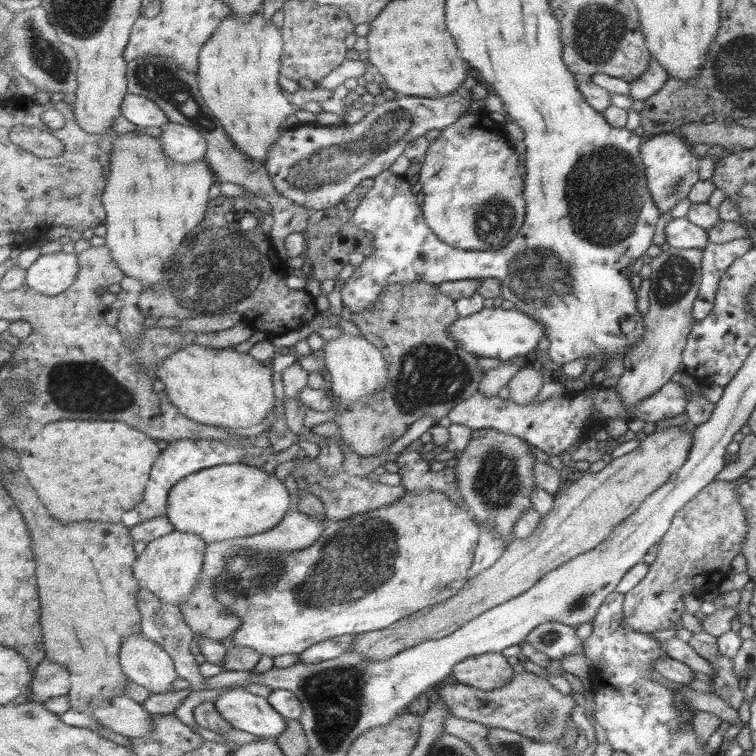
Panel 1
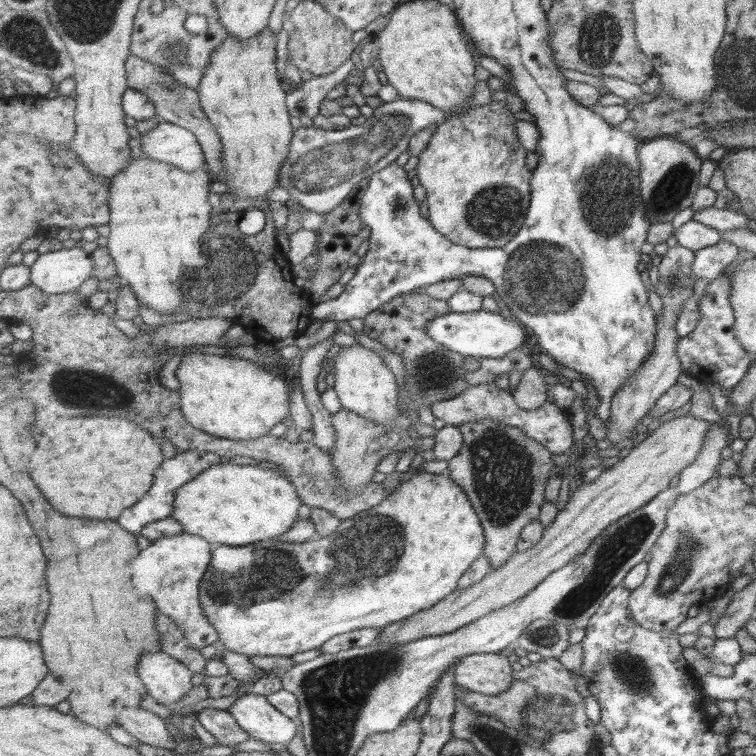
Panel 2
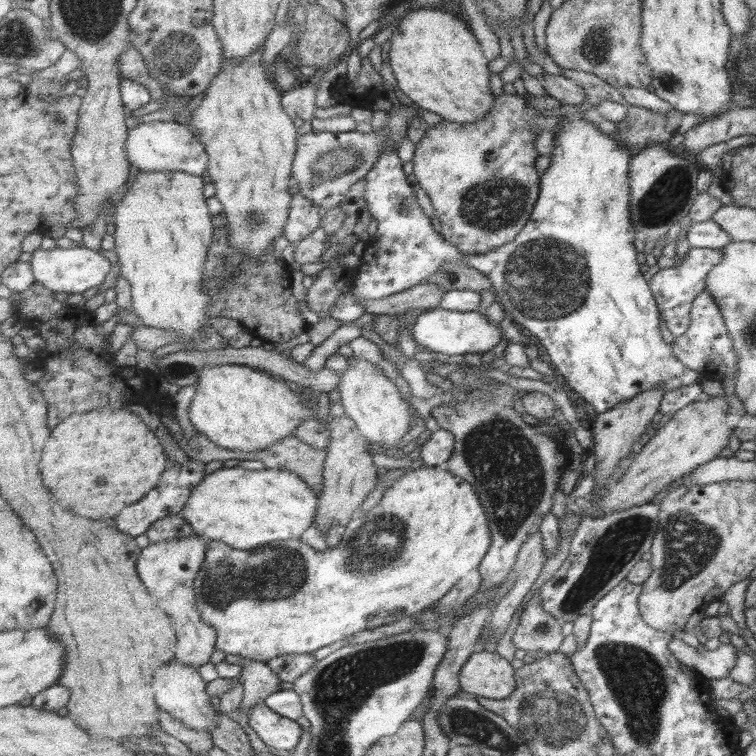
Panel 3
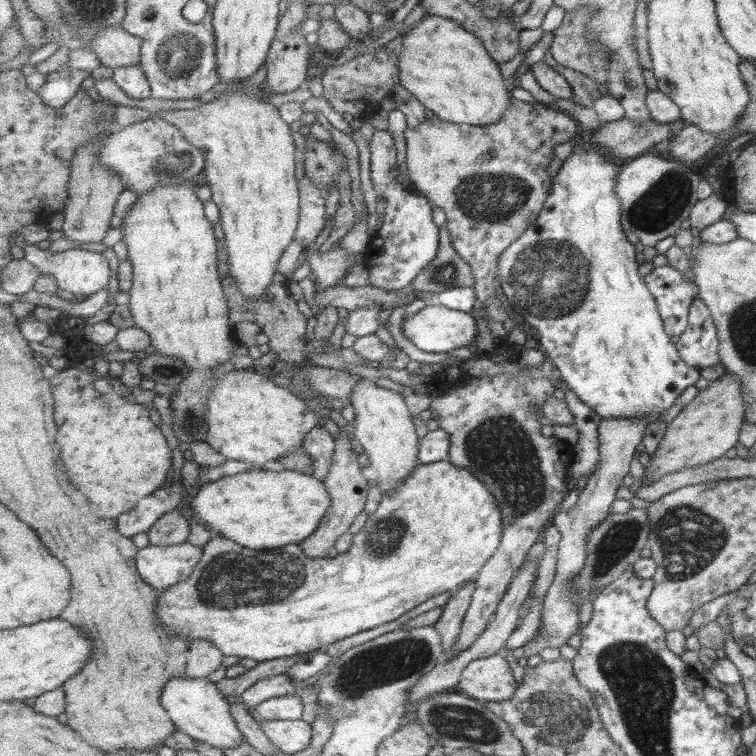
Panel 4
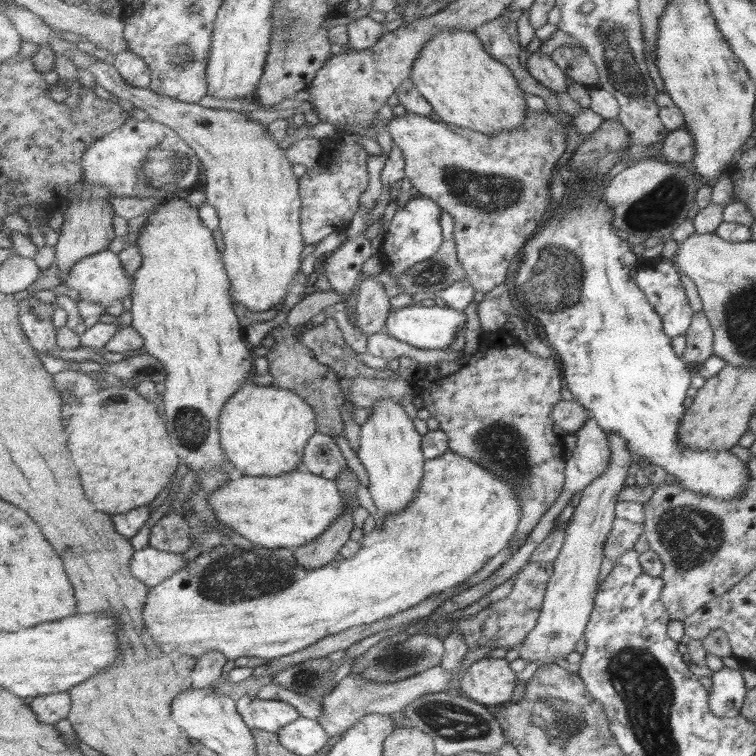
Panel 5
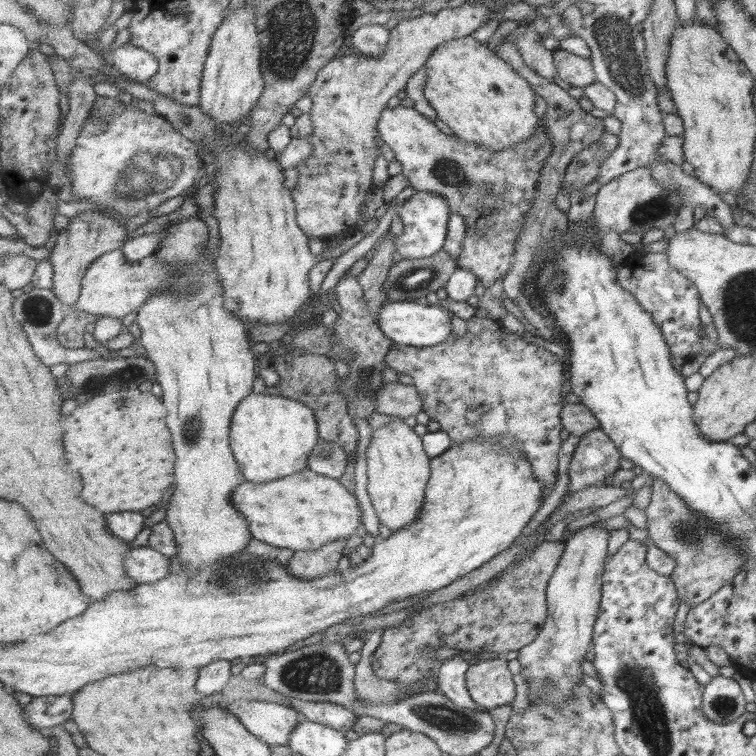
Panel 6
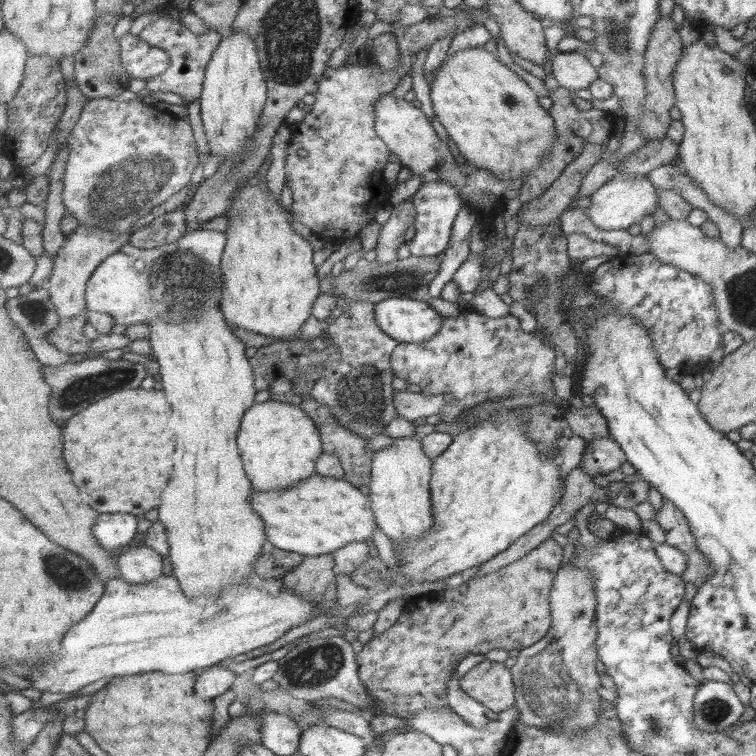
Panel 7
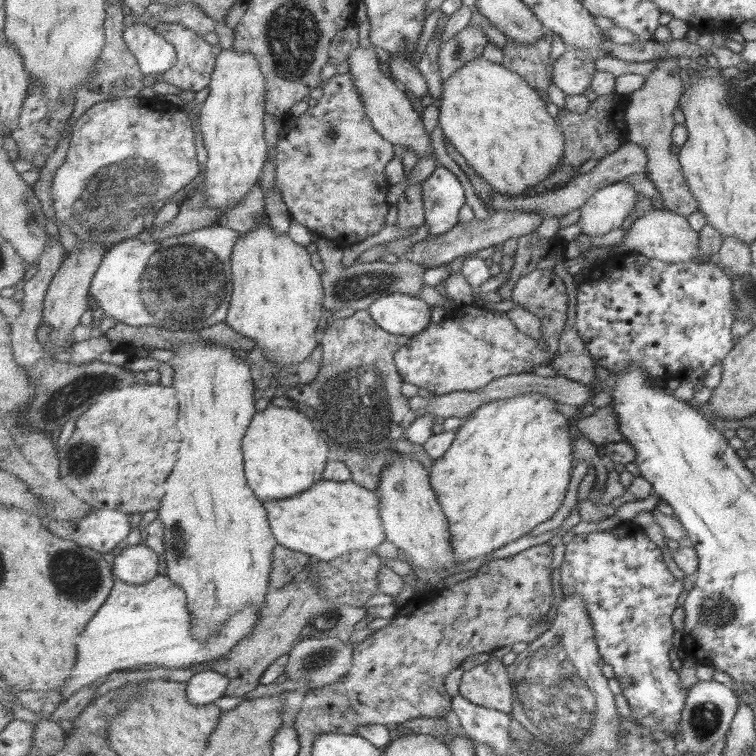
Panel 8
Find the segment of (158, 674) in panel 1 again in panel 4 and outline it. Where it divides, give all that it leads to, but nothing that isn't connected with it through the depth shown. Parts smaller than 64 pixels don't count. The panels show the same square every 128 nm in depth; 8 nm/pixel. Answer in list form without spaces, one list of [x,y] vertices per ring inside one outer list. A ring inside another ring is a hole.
[[[175,677],[162,692],[162,704],[176,728],[193,739],[202,740],[215,748],[234,749],[244,740],[244,734],[231,715],[231,702],[223,694],[216,682],[205,678]]]

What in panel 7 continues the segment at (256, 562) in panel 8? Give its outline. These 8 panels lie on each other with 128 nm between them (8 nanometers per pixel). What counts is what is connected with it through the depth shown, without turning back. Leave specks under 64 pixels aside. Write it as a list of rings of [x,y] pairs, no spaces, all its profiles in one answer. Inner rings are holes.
[[[221,308],[207,310],[206,315],[188,323],[157,317],[148,325],[151,329],[150,348],[159,364],[162,389],[173,406],[171,428],[177,434],[175,478],[167,486],[167,492],[163,492],[163,504],[158,508],[158,520],[166,526],[170,544],[172,574],[191,598],[220,595],[227,584],[247,580],[255,562],[259,562],[263,544],[268,541],[265,521],[251,507],[254,484],[244,468],[238,446],[243,417],[257,396],[254,368],[245,354],[246,344],[235,334]]]

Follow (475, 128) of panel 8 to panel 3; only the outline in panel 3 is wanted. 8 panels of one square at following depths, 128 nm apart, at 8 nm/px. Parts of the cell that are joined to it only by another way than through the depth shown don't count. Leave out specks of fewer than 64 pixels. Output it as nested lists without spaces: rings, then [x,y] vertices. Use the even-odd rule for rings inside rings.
[[[436,6],[411,11],[399,20],[399,26],[390,38],[389,63],[403,94],[419,107],[430,110],[443,119],[461,124],[483,120],[498,98],[491,89],[489,60],[483,56],[481,44],[465,20]]]

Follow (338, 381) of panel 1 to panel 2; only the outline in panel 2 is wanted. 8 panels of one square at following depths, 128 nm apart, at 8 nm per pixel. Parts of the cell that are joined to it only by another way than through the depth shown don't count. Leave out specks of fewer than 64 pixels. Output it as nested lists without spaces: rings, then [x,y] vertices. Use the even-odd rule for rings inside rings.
[[[359,345],[344,346],[334,361],[334,389],[345,408],[358,412],[367,420],[378,425],[387,425],[400,415],[399,388],[395,374],[385,364],[381,354],[371,348]]]

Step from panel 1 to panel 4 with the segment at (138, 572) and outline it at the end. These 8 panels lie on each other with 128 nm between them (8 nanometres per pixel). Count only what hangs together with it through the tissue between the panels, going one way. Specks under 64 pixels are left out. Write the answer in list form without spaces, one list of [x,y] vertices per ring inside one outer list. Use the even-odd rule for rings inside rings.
[[[188,541],[167,546],[150,544],[138,551],[136,565],[143,580],[161,592],[189,579],[203,551]],[[212,640],[191,641],[185,653],[186,674],[191,678],[205,678],[221,666],[225,654]]]

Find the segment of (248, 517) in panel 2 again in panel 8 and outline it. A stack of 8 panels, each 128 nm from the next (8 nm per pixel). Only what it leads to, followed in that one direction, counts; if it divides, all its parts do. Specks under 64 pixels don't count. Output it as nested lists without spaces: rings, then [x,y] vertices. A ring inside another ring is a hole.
[[[321,479],[306,492],[287,500],[267,500],[263,502],[263,507],[267,509],[270,525],[279,545],[315,556],[318,561],[329,562],[337,556],[357,550],[375,552],[379,544],[388,540],[382,521],[381,499],[377,497],[377,492],[353,480],[339,482]]]

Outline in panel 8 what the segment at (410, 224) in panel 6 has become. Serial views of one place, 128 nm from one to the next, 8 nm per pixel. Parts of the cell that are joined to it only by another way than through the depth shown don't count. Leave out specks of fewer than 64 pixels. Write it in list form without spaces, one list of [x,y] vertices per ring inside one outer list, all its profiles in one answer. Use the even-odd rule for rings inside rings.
[[[438,165],[422,183],[424,213],[430,230],[427,238],[450,232],[460,222],[460,212],[465,202],[465,190],[459,178]]]

